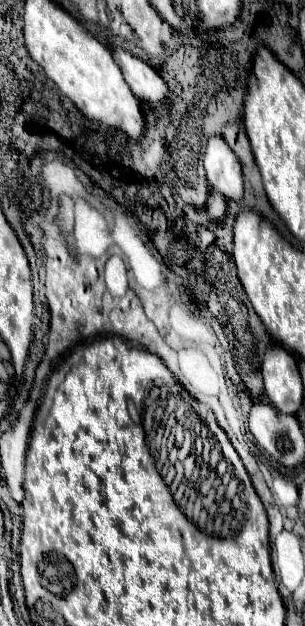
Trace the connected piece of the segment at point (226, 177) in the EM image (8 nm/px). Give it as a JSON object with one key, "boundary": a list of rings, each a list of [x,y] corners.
{"boundary":[[[210,137],[204,153],[204,167],[212,189],[220,191],[226,199],[242,199],[242,165],[222,137]]]}

